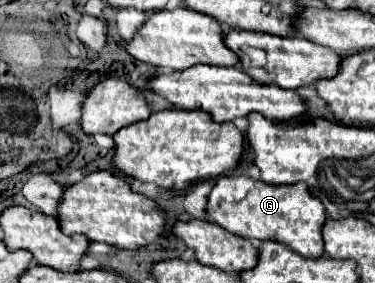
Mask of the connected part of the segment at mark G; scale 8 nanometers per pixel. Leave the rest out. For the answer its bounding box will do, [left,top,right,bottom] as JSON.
[206,175,326,257]

